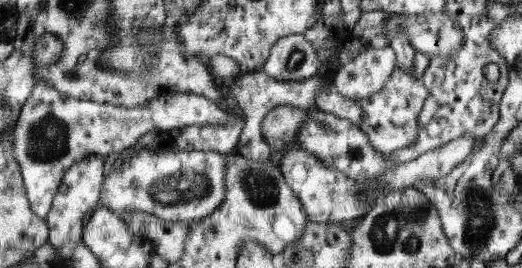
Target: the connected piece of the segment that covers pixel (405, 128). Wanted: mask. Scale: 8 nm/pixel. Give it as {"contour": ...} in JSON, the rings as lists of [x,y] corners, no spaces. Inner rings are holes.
{"contour":[[[395,68],[385,87],[373,96],[357,101],[363,109],[363,120],[359,127],[369,137],[369,143],[381,154],[389,155],[396,149],[409,146],[417,138],[419,114],[424,107],[429,91],[421,79],[409,77],[401,68]]]}

